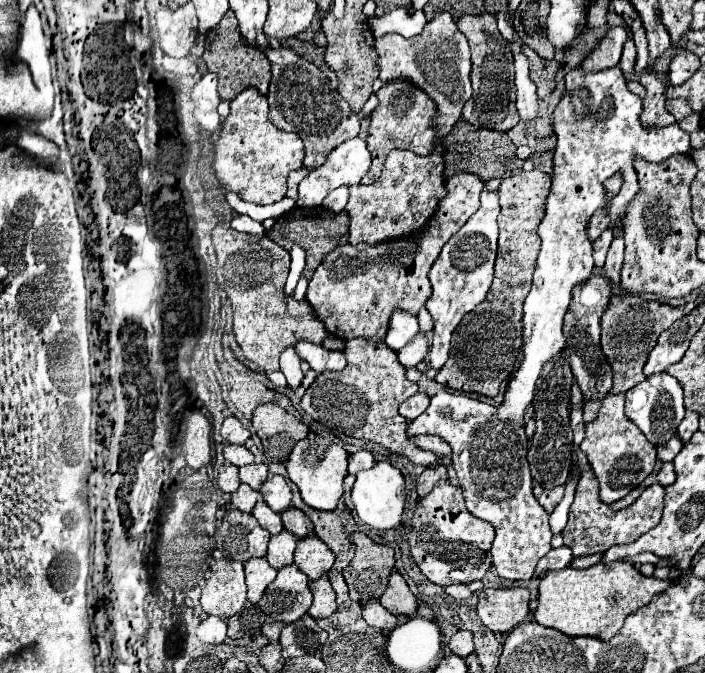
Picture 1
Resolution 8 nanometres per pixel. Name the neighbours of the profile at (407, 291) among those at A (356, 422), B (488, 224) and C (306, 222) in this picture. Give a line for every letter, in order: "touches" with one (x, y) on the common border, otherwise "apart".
A: touches (367, 338)
B: touches (440, 254)
C: touches (322, 260)

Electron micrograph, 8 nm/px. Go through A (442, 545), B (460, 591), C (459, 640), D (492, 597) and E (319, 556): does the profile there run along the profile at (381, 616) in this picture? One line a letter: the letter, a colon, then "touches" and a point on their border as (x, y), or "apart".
A: apart
B: apart
C: apart
D: apart
E: apart

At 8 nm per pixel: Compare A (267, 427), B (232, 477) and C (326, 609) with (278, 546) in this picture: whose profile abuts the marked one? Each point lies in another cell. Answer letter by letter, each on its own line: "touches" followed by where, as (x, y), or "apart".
A: apart
B: apart
C: apart

